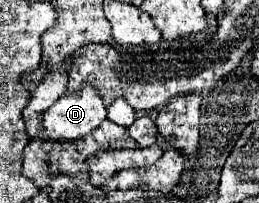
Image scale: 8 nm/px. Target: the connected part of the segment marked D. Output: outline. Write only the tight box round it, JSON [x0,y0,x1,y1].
[41,85,107,139]

